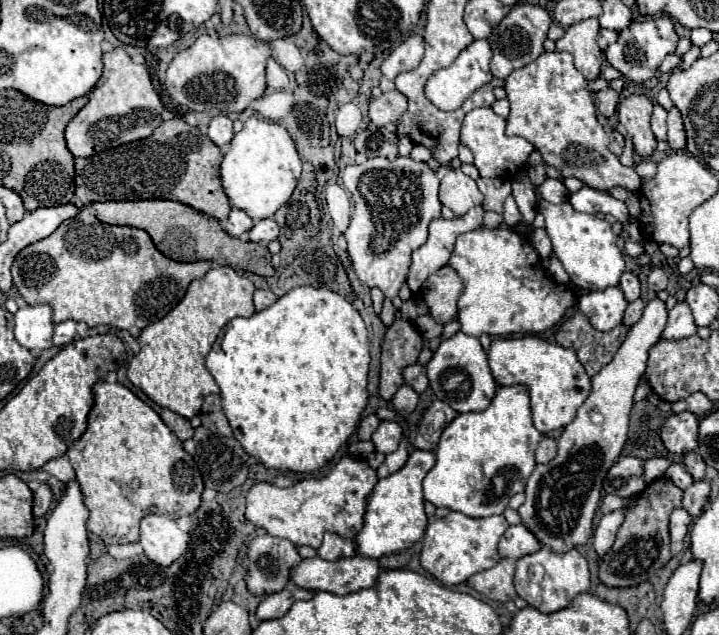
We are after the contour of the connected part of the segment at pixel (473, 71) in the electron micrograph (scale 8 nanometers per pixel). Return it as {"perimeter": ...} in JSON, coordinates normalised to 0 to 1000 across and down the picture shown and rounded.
{"perimeter":[[[676,61],[659,65],[656,71],[651,71],[651,74],[637,87],[637,93],[634,93],[626,106],[606,112],[606,115],[592,128],[592,137],[590,137],[592,153],[595,153],[609,172],[615,172],[615,175],[631,175],[631,172],[637,172],[665,137],[682,131],[682,124],[684,124],[684,115],[682,115],[682,106],[679,106],[679,102],[682,102],[682,90],[684,90],[684,83],[682,83],[679,65],[676,65]]]}

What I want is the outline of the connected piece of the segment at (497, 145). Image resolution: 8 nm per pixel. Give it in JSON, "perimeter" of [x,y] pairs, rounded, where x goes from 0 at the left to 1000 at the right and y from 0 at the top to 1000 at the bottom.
{"perimeter":[[[682,169],[656,172],[645,184],[640,225],[648,228],[659,241],[659,260],[665,263],[668,279],[690,279],[690,282],[712,285],[720,272],[726,272],[726,266],[732,263],[734,244],[743,238],[743,228],[737,228],[732,219],[704,216],[701,200],[704,200],[704,191],[693,184]]]}

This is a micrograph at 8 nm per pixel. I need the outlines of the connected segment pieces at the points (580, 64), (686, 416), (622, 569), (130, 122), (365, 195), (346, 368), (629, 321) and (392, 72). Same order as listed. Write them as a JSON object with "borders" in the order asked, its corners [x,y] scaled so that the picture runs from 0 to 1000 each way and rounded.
{"borders":[[[[815,30],[804,39],[787,46],[784,58],[773,65],[773,80],[790,80],[798,87],[801,109],[815,121],[815,128],[826,128],[834,121],[840,83],[829,68],[834,39],[832,30]]],[[[960,647],[932,654],[918,682],[926,707],[940,717],[951,717],[971,704],[971,660]]],[[[929,751],[907,757],[887,780],[887,795],[871,811],[871,820],[862,827],[854,858],[832,887],[832,912],[846,924],[882,924],[893,915],[904,915],[912,906],[912,899],[921,896],[935,877],[929,846],[929,814],[946,795],[949,770],[943,770]]],[[[161,74],[150,83],[145,83],[142,96],[145,96],[145,115],[142,115],[139,128],[134,131],[134,137],[122,146],[125,159],[97,187],[97,194],[92,197],[92,206],[89,206],[92,231],[103,247],[125,247],[131,241],[139,241],[142,235],[156,235],[156,231],[164,231],[164,228],[172,228],[181,222],[209,216],[214,209],[214,203],[225,194],[223,178],[225,178],[228,165],[225,165],[217,140],[211,137],[206,109],[200,102],[189,102],[170,74]]],[[[520,247],[503,260],[484,260],[476,272],[476,285],[492,310],[492,335],[484,361],[478,364],[487,389],[484,402],[490,408],[490,424],[506,449],[526,452],[540,471],[548,471],[565,443],[573,398],[592,383],[595,351],[615,342],[609,313],[609,279],[592,257],[579,257],[570,247],[551,247],[545,257],[534,247]]],[[[431,449],[403,455],[381,480],[353,493],[350,499],[328,499],[328,502],[323,502],[312,518],[306,543],[300,537],[295,553],[287,562],[287,578],[298,591],[303,609],[306,609],[309,644],[312,644],[317,663],[320,663],[325,688],[337,698],[342,713],[348,713],[350,720],[362,723],[370,735],[378,735],[378,739],[384,739],[389,745],[434,745],[434,742],[451,735],[465,720],[465,713],[484,694],[484,688],[492,682],[492,676],[495,676],[495,669],[501,663],[503,644],[509,641],[509,628],[512,628],[512,619],[509,619],[512,575],[515,575],[515,534],[501,493],[476,465],[470,465],[470,461],[459,458],[459,455],[451,455],[451,452],[431,452]]],[[[887,471],[887,474],[879,474],[873,477],[871,490],[868,490],[868,502],[865,502],[865,512],[871,515],[879,515],[890,499],[893,499],[893,490],[896,490],[896,474]]],[[[573,55],[559,71],[554,71],[542,83],[542,90],[531,99],[531,115],[540,124],[548,124],[554,115],[581,106],[587,90],[590,90],[590,61],[584,61],[584,55]]]]}

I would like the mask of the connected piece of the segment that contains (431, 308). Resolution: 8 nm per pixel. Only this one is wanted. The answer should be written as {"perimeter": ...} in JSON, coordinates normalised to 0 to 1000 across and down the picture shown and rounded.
{"perimeter":[[[620,417],[590,443],[590,449],[584,452],[584,471],[592,477],[595,496],[604,499],[612,512],[620,512],[637,496],[634,474],[643,458],[643,439],[626,417]]]}

